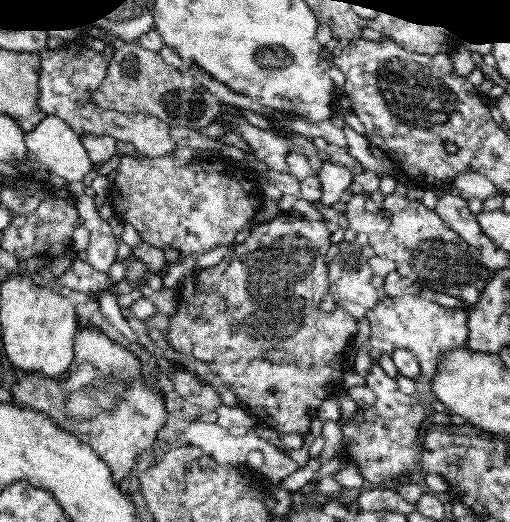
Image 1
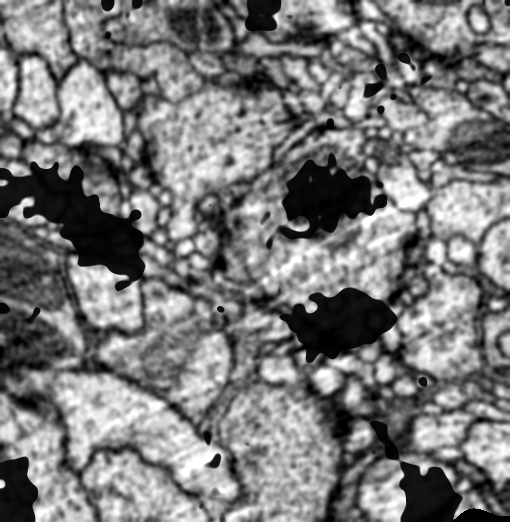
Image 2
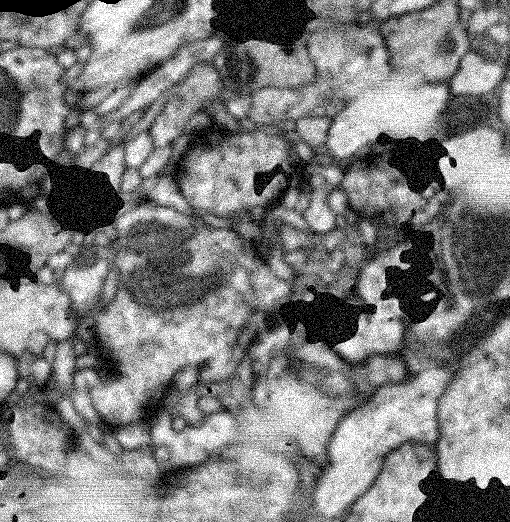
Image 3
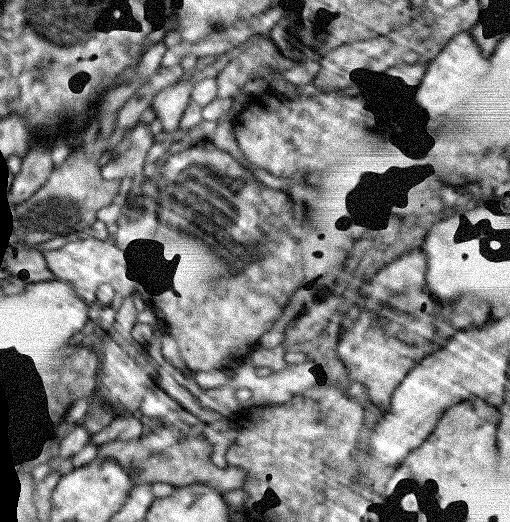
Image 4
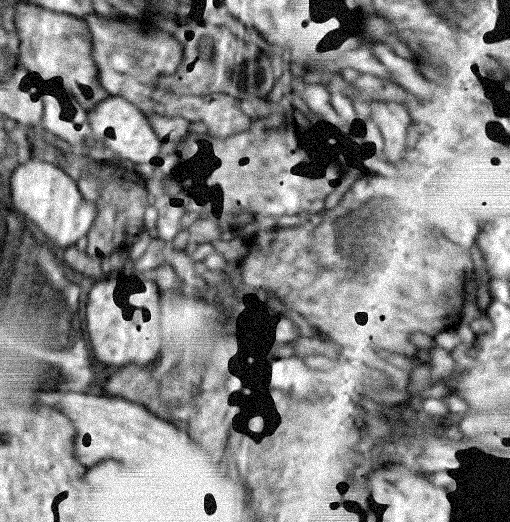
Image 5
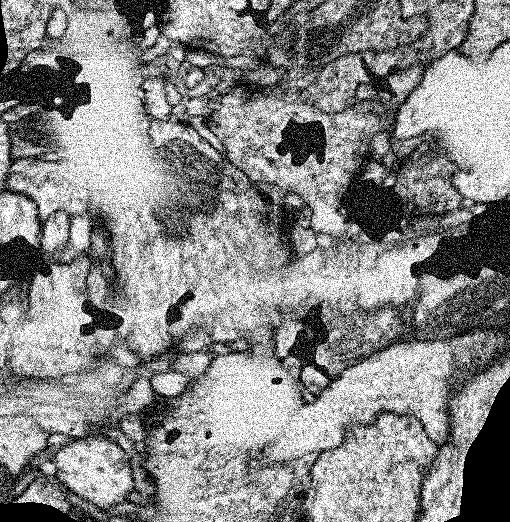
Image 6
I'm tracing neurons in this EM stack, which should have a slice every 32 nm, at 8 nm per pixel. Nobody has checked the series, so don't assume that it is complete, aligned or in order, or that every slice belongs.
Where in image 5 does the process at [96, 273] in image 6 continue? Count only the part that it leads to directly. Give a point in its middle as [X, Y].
[483, 325]

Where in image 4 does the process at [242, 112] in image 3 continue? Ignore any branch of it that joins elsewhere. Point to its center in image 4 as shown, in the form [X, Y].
[304, 72]

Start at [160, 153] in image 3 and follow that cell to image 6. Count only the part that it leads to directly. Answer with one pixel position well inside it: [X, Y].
[196, 108]

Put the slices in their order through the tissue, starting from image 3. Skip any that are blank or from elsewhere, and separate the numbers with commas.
3, 4, 1, 5, 2, 6

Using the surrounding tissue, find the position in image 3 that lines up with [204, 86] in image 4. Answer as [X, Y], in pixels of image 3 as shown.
[136, 145]

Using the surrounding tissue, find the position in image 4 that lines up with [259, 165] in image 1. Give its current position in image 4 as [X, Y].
[238, 93]

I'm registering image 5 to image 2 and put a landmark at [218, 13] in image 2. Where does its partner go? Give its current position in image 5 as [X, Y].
[262, 57]

